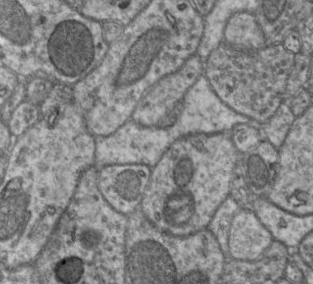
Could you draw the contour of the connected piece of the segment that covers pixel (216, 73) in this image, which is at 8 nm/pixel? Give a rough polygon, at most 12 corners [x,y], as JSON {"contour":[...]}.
{"contour":[[223,42],[203,74],[262,125],[284,101],[295,54]]}

